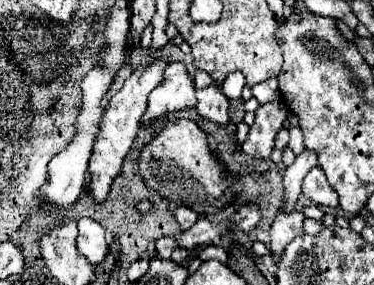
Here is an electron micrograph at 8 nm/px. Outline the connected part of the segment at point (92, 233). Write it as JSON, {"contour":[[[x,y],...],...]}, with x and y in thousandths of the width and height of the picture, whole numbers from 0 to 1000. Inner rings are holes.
{"contour":[[[219,761],[209,775],[209,811],[214,811],[209,874],[235,902],[241,923],[251,923],[251,930],[273,923],[294,881],[278,796],[241,761]]]}

